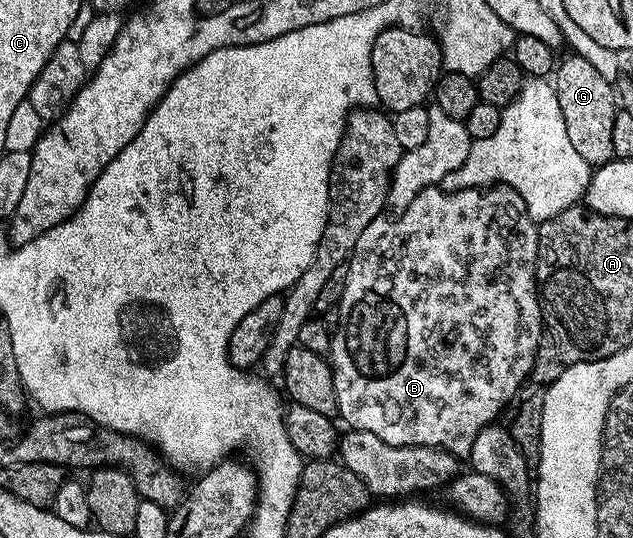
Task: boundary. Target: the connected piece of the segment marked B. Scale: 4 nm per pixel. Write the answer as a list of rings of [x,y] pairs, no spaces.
[[[441,187],[425,189],[408,203],[408,207],[401,210],[389,221],[386,215],[380,215],[368,227],[364,227],[364,235],[356,243],[353,254],[348,262],[346,273],[346,286],[342,289],[342,306],[339,307],[337,316],[340,318],[340,328],[337,330],[334,342],[328,354],[330,368],[334,371],[334,386],[336,387],[336,403],[338,404],[337,416],[343,417],[347,421],[351,430],[359,429],[368,431],[376,435],[376,439],[384,439],[384,443],[392,443],[396,447],[432,447],[433,449],[443,449],[456,458],[469,458],[472,451],[472,443],[476,443],[476,435],[484,431],[484,427],[495,424],[499,420],[502,408],[513,399],[518,393],[518,388],[522,385],[522,380],[530,373],[530,368],[534,365],[534,356],[538,353],[538,340],[544,337],[544,322],[542,320],[542,306],[538,300],[538,281],[534,278],[534,268],[538,262],[538,225],[530,220],[530,214],[526,212],[522,197],[519,193],[509,187],[483,187],[480,189],[460,189],[457,191],[447,191]]]

